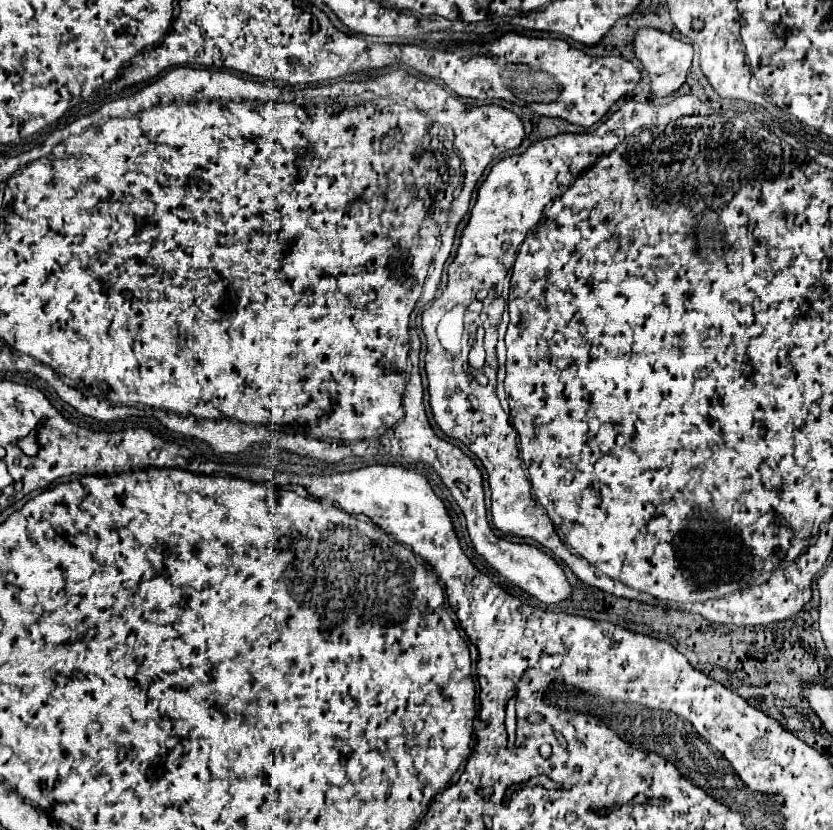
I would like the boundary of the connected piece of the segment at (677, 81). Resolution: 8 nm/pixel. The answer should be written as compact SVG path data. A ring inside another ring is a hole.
M644 27L634 33L632 47L634 47L636 59L640 59L646 75L650 77L650 91L654 97L666 97L686 81L686 73L692 63L692 45L690 43L682 43L660 29Z

